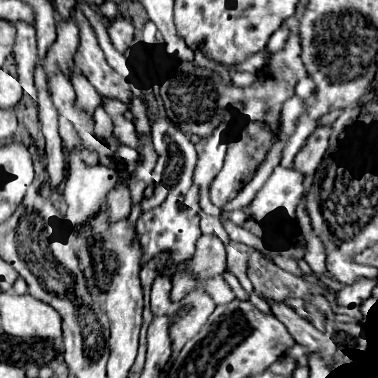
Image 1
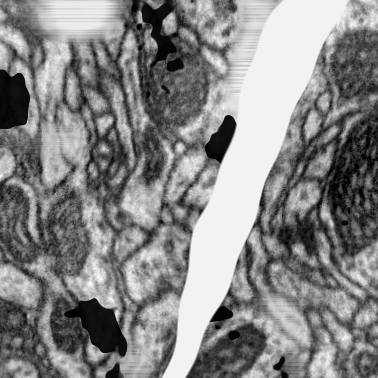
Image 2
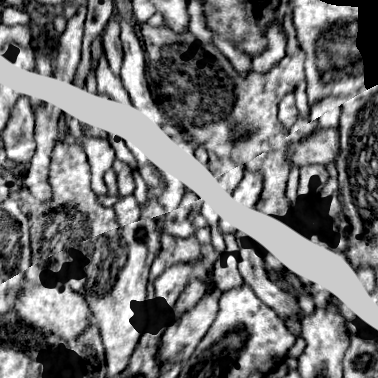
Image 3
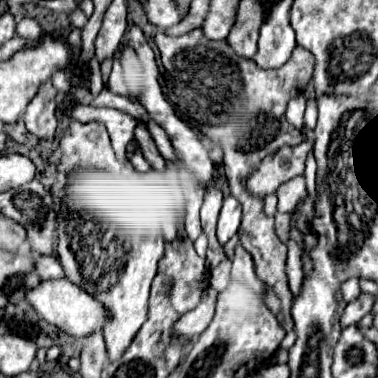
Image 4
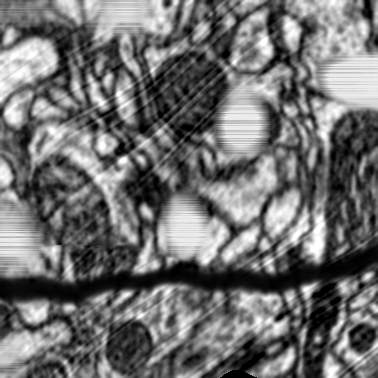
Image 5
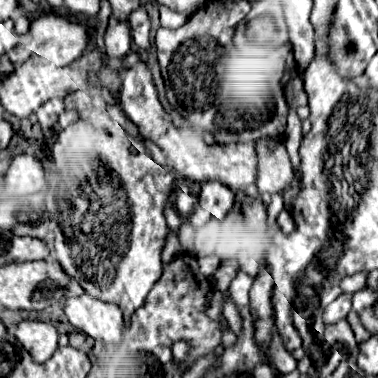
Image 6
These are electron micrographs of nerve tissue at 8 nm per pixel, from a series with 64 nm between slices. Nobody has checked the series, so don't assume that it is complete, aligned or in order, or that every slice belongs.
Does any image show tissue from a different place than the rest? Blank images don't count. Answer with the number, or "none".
none

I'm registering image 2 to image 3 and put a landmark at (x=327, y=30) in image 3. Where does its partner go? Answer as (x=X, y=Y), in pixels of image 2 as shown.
(x=348, y=48)

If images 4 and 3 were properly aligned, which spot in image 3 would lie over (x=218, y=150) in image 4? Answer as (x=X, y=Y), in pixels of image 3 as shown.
(x=204, y=146)

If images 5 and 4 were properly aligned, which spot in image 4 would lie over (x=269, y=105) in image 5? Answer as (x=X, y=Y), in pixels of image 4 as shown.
(x=280, y=106)

